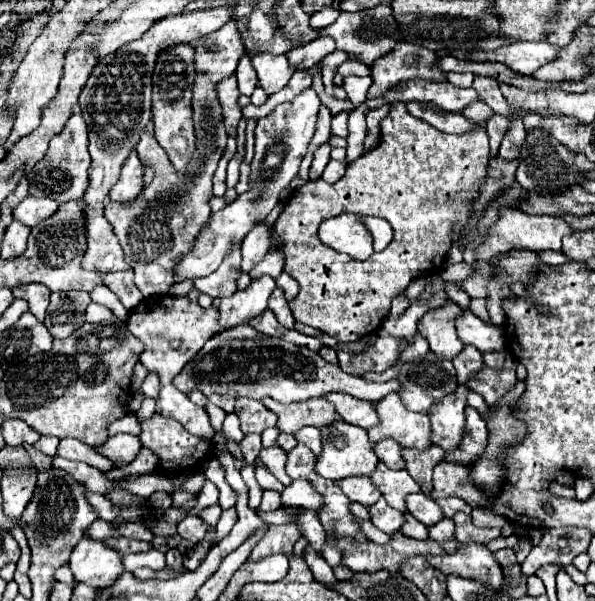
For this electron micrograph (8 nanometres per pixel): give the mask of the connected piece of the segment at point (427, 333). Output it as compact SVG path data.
M448 301L444 307L436 311L428 311L418 323L418 331L426 337L426 341L430 343L430 349L436 355L454 359L464 347L454 329L454 323L458 317L462 317L462 309L456 303Z

